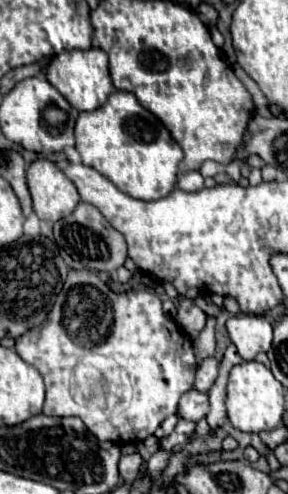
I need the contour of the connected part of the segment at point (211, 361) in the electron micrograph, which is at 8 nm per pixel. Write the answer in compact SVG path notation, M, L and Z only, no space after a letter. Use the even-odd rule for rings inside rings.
M207 357L207 359L201 361L201 365L197 369L195 389L201 391L201 393L209 393L215 379L217 379L217 361L215 361L215 357Z

